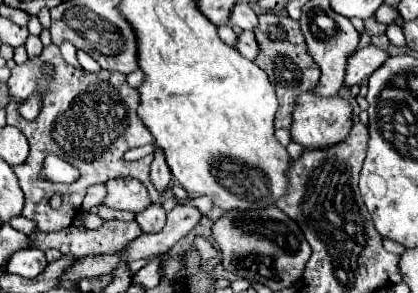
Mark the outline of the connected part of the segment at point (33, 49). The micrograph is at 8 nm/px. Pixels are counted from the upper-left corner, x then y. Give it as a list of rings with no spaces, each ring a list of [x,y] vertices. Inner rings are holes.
[[[29,36],[27,42],[25,42],[25,48],[27,48],[27,56],[29,56],[29,60],[31,60],[31,58],[35,58],[35,56],[41,54],[43,44],[41,44],[39,36]]]

